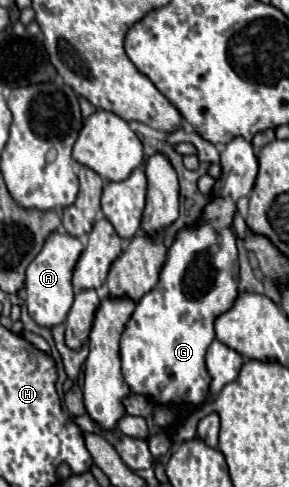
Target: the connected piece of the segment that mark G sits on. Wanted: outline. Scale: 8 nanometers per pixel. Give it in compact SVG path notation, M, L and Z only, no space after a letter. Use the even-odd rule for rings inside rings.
M234 138L226 144L222 156L222 176L216 184L216 198L206 206L202 224L178 232L168 260L160 272L160 280L138 304L122 334L122 372L134 394L144 394L158 404L202 404L208 398L210 376L204 356L214 336L214 318L226 312L238 296L238 250L232 232L232 216L236 198L248 196L256 174L258 158L252 142ZM206 252L214 268L212 286L202 296L192 296L184 288L184 274L196 254Z

